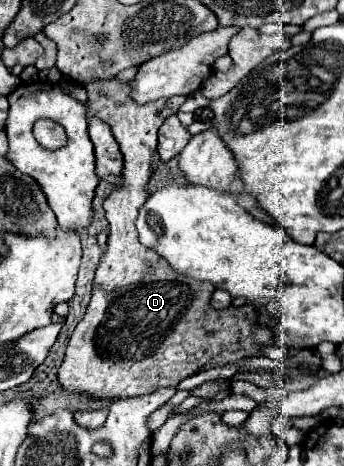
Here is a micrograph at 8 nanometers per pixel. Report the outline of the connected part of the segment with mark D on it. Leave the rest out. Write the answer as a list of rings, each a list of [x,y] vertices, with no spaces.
[[[104,80],[84,86],[88,92],[88,116],[98,116],[100,120],[108,122],[116,142],[120,144],[120,152],[124,156],[124,170],[122,182],[114,188],[114,192],[104,200],[106,218],[110,222],[108,228],[108,252],[100,258],[94,282],[92,282],[92,298],[86,308],[84,318],[78,322],[70,344],[66,348],[66,358],[58,368],[58,382],[64,392],[78,394],[92,402],[96,400],[114,400],[114,398],[132,398],[146,394],[154,388],[162,386],[178,386],[184,378],[208,370],[214,366],[236,364],[244,358],[260,358],[264,356],[266,346],[276,346],[274,334],[266,328],[258,326],[258,314],[252,304],[240,307],[229,307],[224,310],[214,310],[208,302],[214,288],[210,282],[200,282],[192,276],[178,274],[162,256],[158,256],[152,248],[146,248],[138,240],[138,232],[134,220],[142,202],[150,196],[148,194],[148,180],[154,174],[160,156],[156,152],[156,134],[162,122],[178,114],[180,106],[184,104],[184,96],[174,96],[168,102],[156,100],[154,104],[134,104],[130,100],[128,84]]]

